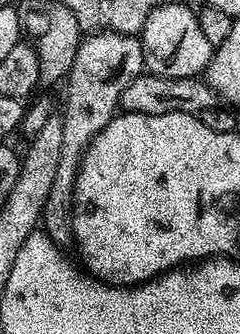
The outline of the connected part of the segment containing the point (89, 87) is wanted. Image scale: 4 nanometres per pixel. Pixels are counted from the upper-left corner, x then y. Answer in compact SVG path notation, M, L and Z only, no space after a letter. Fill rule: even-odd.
M117 32L90 34L83 39L76 54L76 62L72 62L72 70L68 77L68 94L66 96L66 112L61 115L64 126L64 142L60 149L60 163L56 170L56 179L52 181L52 190L48 190L48 202L42 207L41 231L57 246L70 244L74 238L74 192L78 185L78 172L83 164L91 144L104 128L119 115L124 90L137 76L143 75L144 67L140 39Z

